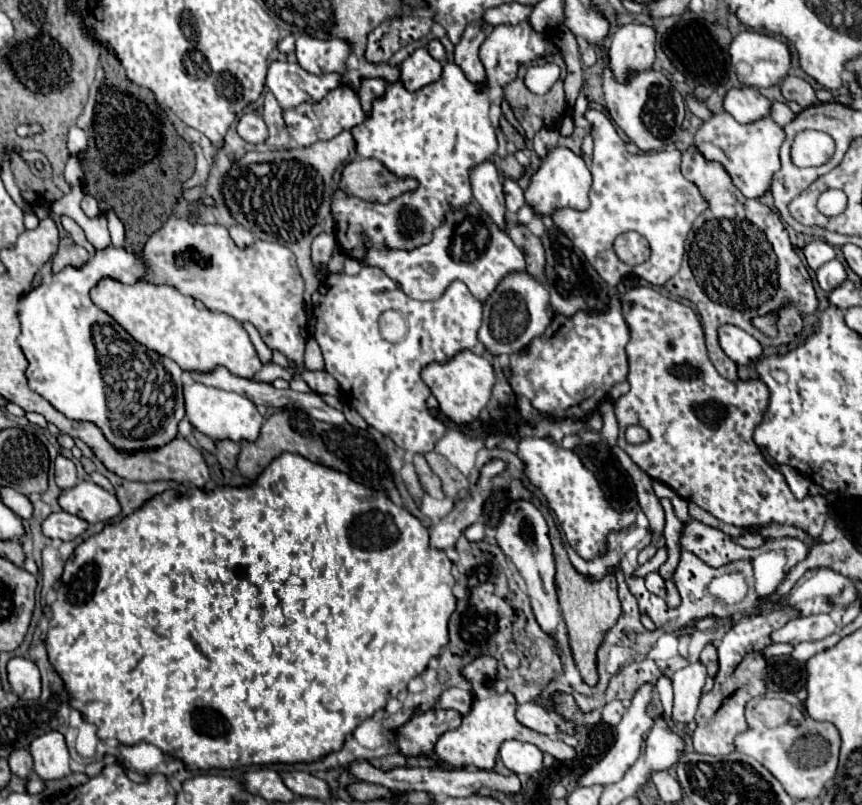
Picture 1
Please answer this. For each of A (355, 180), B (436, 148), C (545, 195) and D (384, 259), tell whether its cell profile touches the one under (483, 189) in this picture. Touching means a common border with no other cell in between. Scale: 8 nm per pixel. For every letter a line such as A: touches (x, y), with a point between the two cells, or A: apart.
A: apart
B: touches (469, 175)
C: apart
D: touches (488, 214)

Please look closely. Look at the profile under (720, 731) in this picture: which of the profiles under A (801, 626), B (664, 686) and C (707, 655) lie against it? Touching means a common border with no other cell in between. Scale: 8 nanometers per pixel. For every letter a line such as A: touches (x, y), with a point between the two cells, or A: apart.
A: touches (780, 627)
B: apart
C: touches (717, 659)

